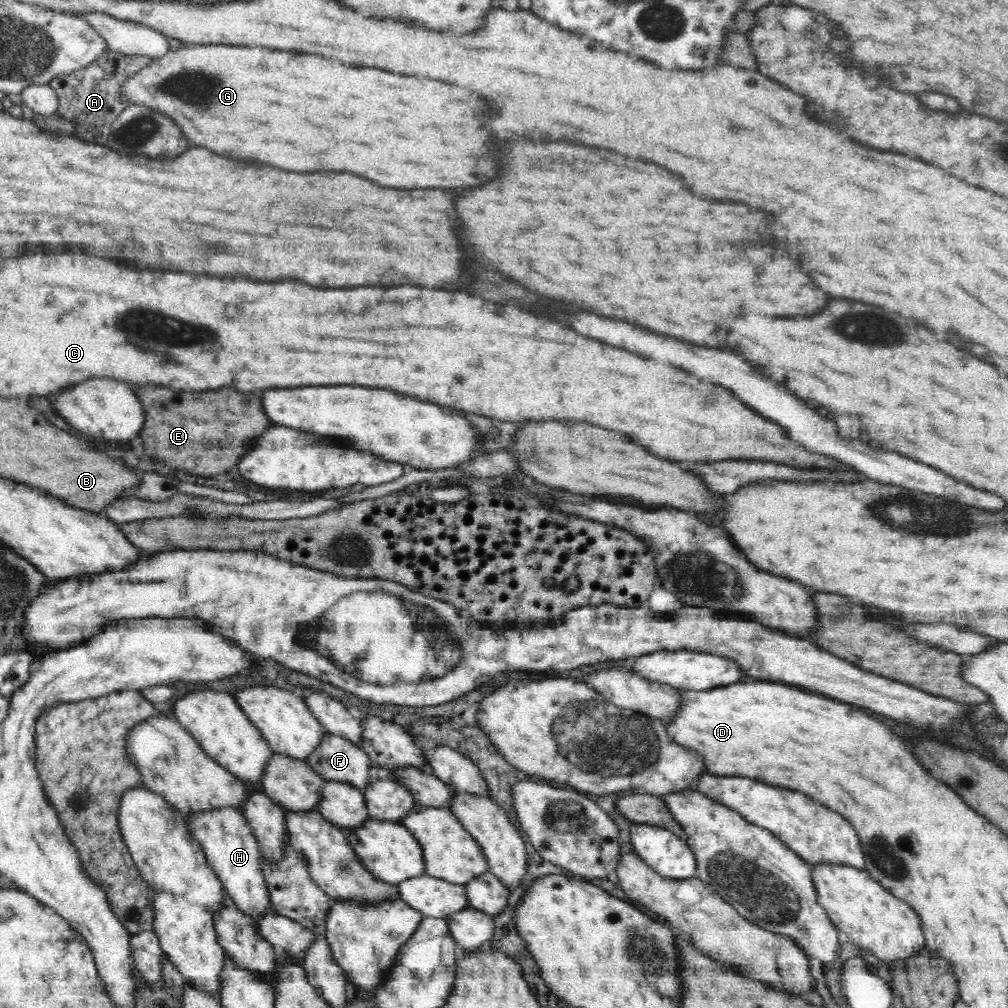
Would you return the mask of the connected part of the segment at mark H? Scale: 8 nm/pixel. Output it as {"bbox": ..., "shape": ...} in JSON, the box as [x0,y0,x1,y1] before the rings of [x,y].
{"bbox":[184,808,271,921],"shape":[[[216,808],[210,812],[198,812],[184,818],[190,835],[206,853],[210,869],[222,881],[225,892],[234,901],[238,909],[251,916],[255,921],[266,914],[271,905],[270,894],[261,867],[261,854],[258,841],[252,828],[248,826],[243,811],[239,808]]]}

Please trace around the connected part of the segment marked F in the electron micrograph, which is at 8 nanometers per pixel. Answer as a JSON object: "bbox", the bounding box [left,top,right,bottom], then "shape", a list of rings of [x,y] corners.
{"bbox":[307,733,383,791],"shape":[[[325,733],[322,736],[320,746],[314,750],[313,754],[308,756],[307,763],[325,782],[346,783],[346,785],[352,785],[360,791],[383,777],[382,769],[373,764],[372,759],[364,749],[356,746],[352,741],[335,734]]]}

